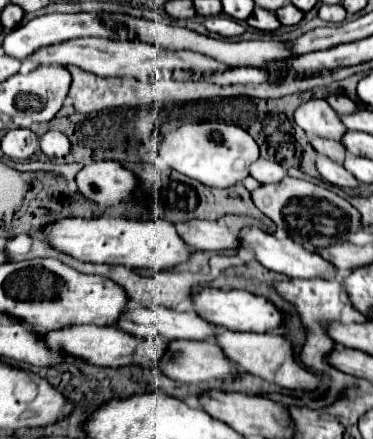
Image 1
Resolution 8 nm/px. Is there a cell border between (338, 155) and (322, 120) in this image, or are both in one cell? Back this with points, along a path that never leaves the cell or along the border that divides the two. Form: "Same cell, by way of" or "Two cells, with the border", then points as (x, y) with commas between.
Two cells, with the border (309, 137), (317, 136), (325, 139), (342, 141)

